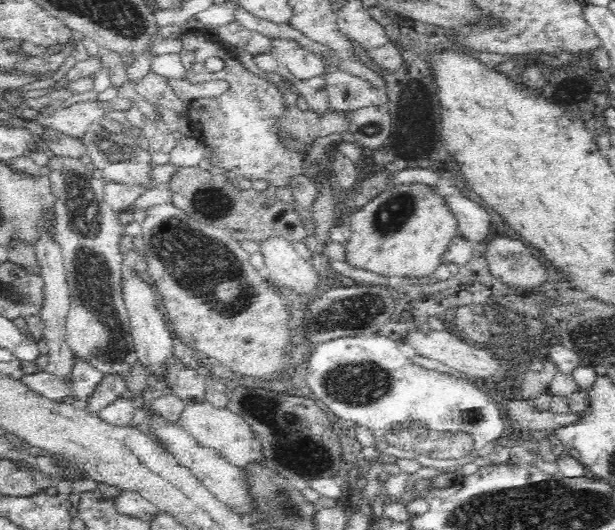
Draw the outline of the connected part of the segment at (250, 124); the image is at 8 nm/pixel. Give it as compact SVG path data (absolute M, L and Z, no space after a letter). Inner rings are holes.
M190 30L181 34L178 42L183 49L192 51L196 56L194 65L188 70L188 80L192 83L204 83L209 81L226 80L229 87L227 90L213 98L198 98L190 103L187 111L187 119L190 126L190 135L204 143L205 147L212 150L212 156L209 158L211 165L231 171L234 175L244 176L250 181L263 179L278 188L286 187L293 175L303 173L304 152L294 148L288 148L282 142L280 136L280 126L282 117L286 117L286 99L280 93L278 87L270 78L255 75L244 67L239 57L232 55L232 48L226 47L220 42L219 36L213 35L206 30ZM219 57L224 61L225 66L218 72L210 72L206 69L205 63L208 58Z

